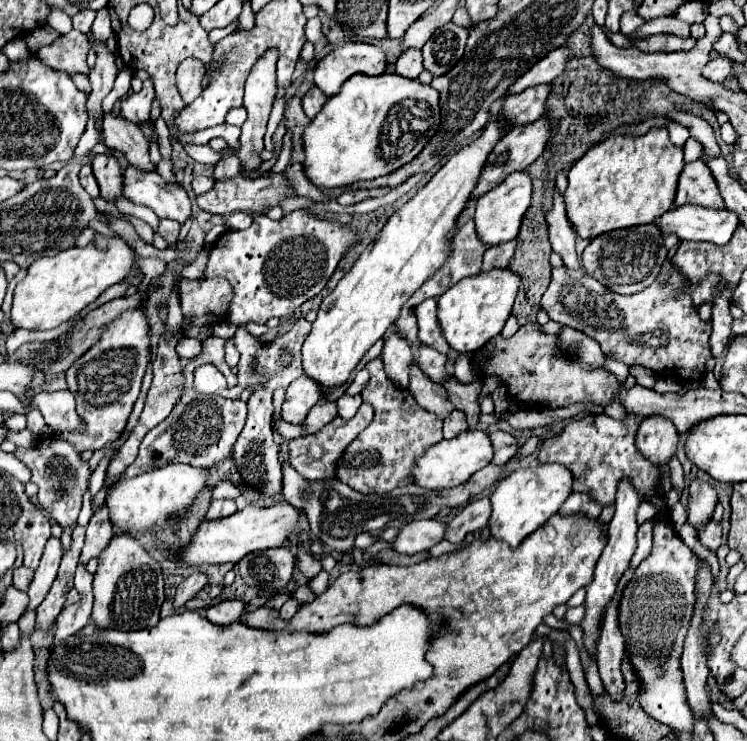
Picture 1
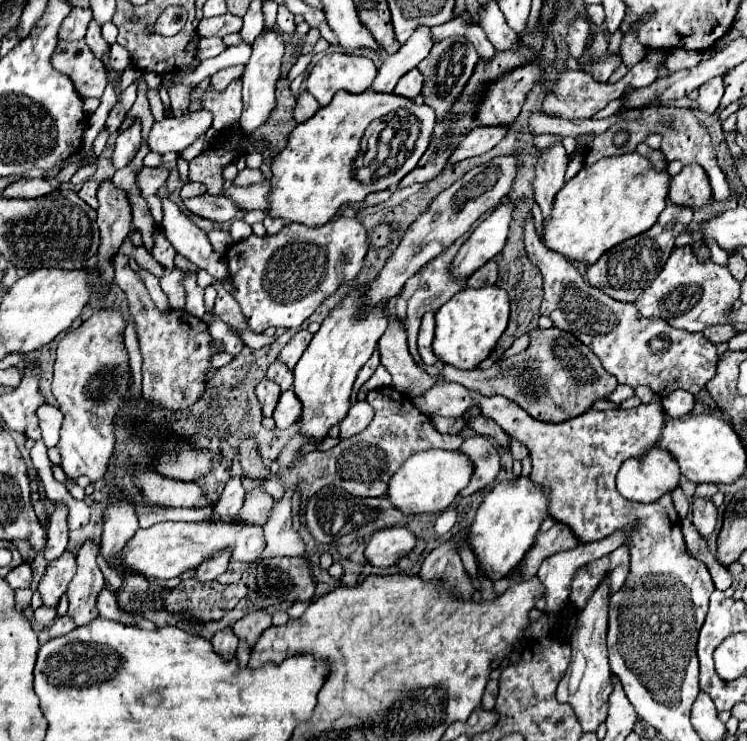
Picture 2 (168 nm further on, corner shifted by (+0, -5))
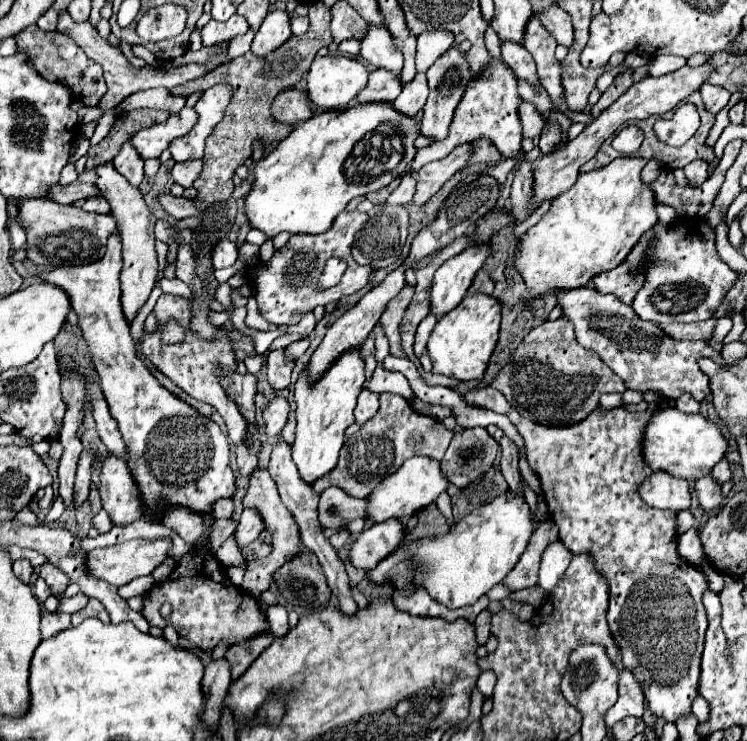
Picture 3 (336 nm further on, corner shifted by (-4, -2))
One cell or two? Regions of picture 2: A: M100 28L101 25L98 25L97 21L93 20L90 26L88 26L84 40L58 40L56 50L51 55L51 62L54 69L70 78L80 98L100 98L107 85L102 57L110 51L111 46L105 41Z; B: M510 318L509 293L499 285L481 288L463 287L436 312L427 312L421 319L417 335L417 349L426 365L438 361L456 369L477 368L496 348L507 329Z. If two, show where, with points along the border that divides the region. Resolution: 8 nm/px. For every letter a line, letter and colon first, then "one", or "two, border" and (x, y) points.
A: two, border (83, 40), (89, 50), (101, 61)
B: two, border (435, 312), (434, 335), (431, 348), (439, 360)

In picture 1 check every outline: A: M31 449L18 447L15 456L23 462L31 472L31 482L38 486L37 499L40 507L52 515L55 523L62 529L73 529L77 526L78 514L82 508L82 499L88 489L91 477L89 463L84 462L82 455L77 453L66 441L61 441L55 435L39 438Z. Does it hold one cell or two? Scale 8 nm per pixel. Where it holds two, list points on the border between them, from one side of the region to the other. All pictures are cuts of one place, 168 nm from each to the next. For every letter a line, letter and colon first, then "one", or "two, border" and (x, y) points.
A: one

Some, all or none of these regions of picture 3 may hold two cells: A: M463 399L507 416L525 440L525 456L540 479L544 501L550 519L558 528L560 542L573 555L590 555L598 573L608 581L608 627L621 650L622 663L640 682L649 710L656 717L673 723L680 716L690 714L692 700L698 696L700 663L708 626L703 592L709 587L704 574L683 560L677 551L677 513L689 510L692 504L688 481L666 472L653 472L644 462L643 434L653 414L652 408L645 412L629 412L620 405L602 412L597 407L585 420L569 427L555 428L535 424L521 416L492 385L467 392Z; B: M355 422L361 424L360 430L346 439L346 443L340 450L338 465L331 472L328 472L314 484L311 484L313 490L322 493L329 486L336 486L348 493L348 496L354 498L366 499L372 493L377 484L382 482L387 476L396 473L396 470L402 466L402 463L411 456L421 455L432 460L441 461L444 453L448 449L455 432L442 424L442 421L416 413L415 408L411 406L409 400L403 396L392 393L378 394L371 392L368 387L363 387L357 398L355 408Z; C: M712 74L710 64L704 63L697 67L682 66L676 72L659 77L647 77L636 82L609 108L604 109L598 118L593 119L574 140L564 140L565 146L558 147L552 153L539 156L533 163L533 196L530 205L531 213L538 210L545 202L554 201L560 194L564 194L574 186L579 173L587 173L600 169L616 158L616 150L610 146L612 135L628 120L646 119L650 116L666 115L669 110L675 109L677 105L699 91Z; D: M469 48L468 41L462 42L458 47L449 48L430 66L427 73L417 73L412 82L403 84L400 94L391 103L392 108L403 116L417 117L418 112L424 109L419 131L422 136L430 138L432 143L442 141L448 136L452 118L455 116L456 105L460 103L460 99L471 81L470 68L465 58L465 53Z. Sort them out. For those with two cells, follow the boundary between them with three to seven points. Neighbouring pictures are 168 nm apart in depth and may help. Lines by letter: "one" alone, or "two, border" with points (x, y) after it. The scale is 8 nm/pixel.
A: two, border (653, 473), (638, 487), (639, 496), (649, 505), (677, 512)
B: two, border (379, 394), (379, 407), (361, 425)
C: two, border (608, 137), (599, 146), (596, 153), (580, 168), (581, 172)
D: two, border (427, 73), (428, 94), (423, 108)

